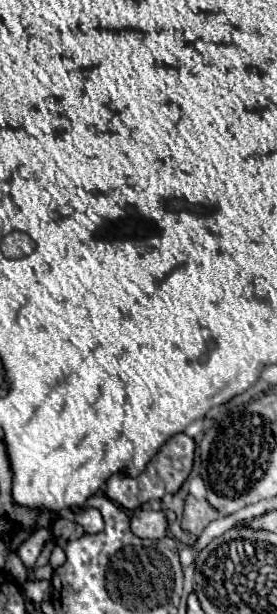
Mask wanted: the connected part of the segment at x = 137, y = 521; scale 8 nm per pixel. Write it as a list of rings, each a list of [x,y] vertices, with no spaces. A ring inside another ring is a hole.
[[[137,509],[131,517],[131,531],[141,539],[161,539],[167,531],[167,519],[163,511]]]

